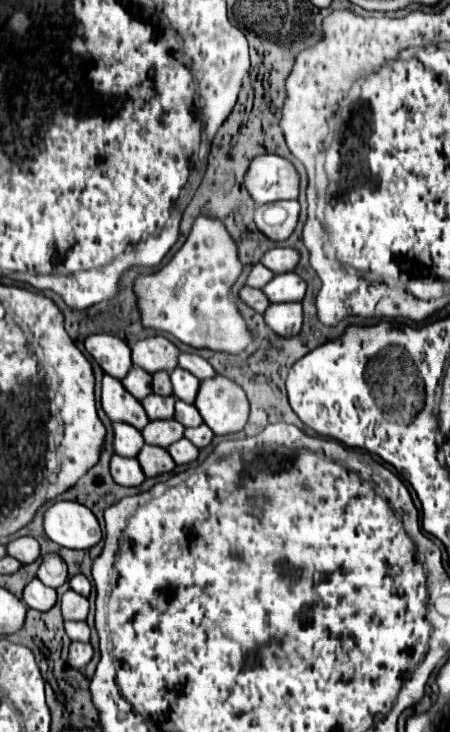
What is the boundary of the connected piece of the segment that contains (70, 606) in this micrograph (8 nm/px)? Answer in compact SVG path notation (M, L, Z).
M72 590L62 596L62 616L64 620L86 620L88 600Z

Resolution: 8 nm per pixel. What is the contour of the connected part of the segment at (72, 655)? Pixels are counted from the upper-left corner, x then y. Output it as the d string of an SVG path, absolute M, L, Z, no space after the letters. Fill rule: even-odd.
M72 642L68 652L68 664L72 664L72 668L84 668L92 660L92 654L94 650L88 642Z

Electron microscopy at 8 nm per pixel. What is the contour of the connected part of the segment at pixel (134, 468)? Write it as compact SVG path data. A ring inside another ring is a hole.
M114 454L110 460L110 474L120 486L140 486L144 472L136 458L124 458Z

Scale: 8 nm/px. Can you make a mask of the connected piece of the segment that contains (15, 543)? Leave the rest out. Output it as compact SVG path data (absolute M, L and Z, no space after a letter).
M24 536L24 538L12 540L12 542L6 546L6 552L8 552L12 558L20 560L20 564L30 564L30 562L34 562L34 560L40 556L40 546L38 546L38 542L36 542L34 538Z

